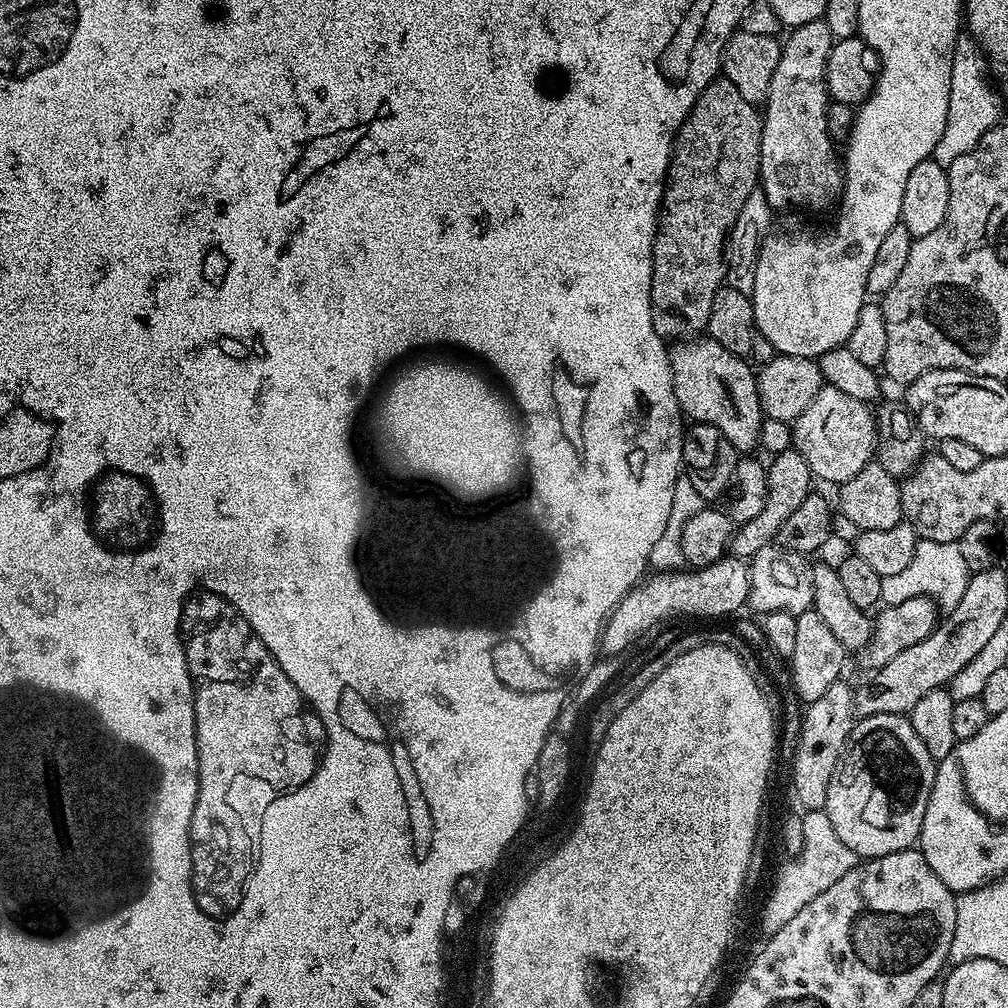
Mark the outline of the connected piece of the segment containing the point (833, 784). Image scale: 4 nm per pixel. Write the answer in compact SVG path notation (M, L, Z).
M874 714L857 719L842 758L830 778L823 811L834 826L834 834L854 850L857 857L894 854L913 847L920 839L926 802L934 786L937 761L914 734L907 715Z

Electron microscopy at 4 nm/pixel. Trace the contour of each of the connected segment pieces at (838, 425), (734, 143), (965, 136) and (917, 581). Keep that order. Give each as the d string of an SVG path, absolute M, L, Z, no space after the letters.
M827 386L820 388L814 402L810 402L810 406L806 406L799 418L791 421L791 425L794 451L806 458L806 466L817 481L825 480L828 484L839 486L854 478L858 470L873 463L876 454L876 417L873 409L865 401L842 394L842 390Z
M723 78L712 80L710 86L706 86L706 90L702 90L698 102L694 102L684 124L676 131L676 141L672 143L672 157L668 163L668 178L664 182L664 197L660 203L656 241L652 247L652 321L654 322L654 330L664 337L665 341L676 342L681 338L696 338L708 327L710 306L714 306L714 294L718 294L718 290L725 287L726 284L726 245L729 243L730 233L737 227L742 206L746 206L746 198L750 198L750 194L757 191L758 188L761 146L762 116L757 105L746 102L746 98L742 98L742 94L738 94L738 86L734 86L734 82Z
M971 38L957 40L950 78L950 110L946 114L946 130L942 130L942 138L938 138L938 146L932 151L931 159L946 166L954 162L954 158L977 148L982 134L1001 123L1000 99L1001 93L990 79L988 62L979 44Z
M917 539L916 553L914 558L910 558L909 565L898 574L883 577L880 598L885 605L891 606L898 602L906 602L910 598L928 596L936 601L941 609L951 610L958 606L958 602L962 602L967 572L968 567L962 558L959 543Z

